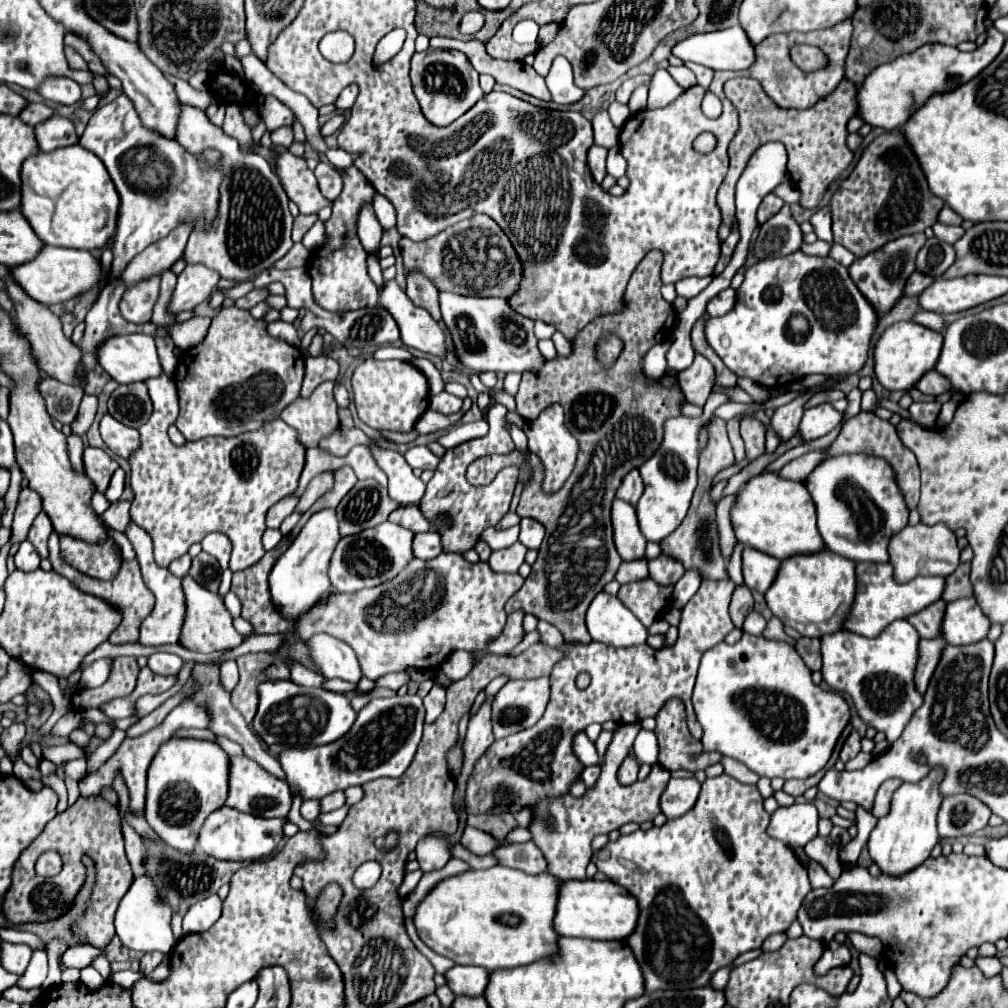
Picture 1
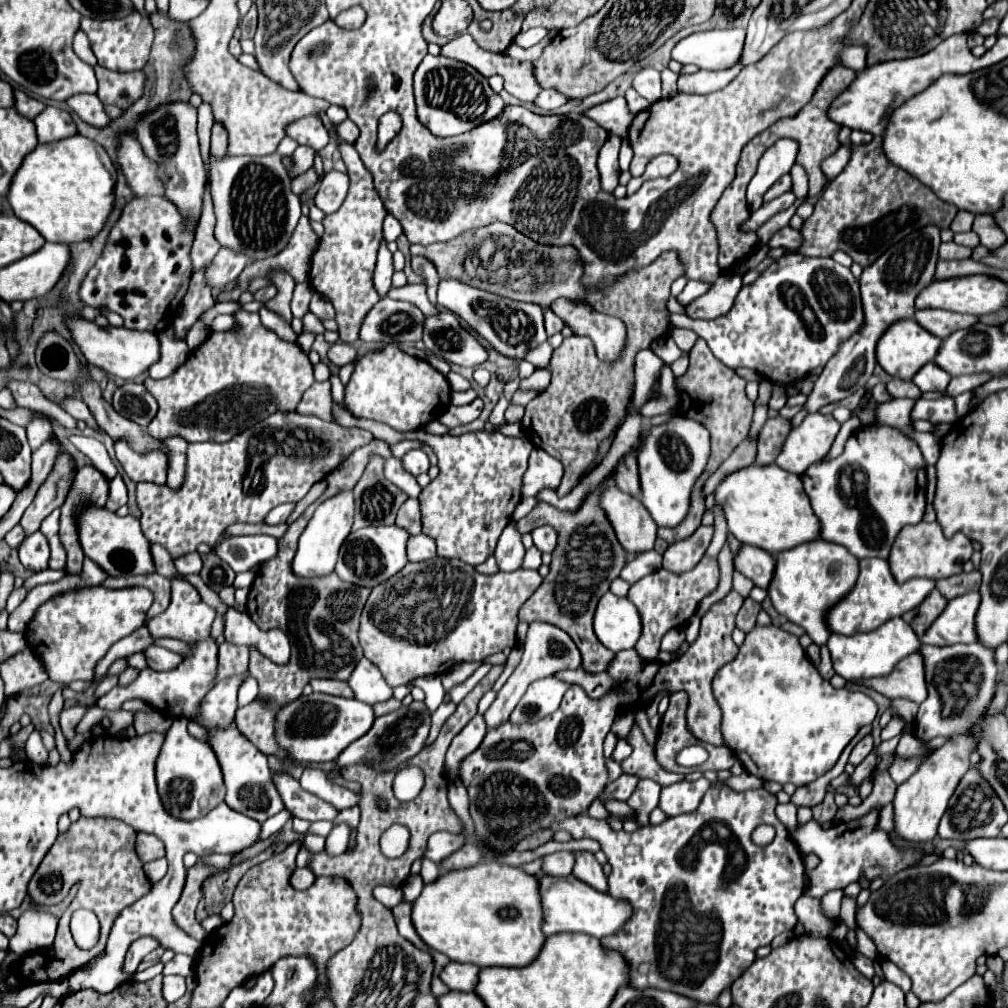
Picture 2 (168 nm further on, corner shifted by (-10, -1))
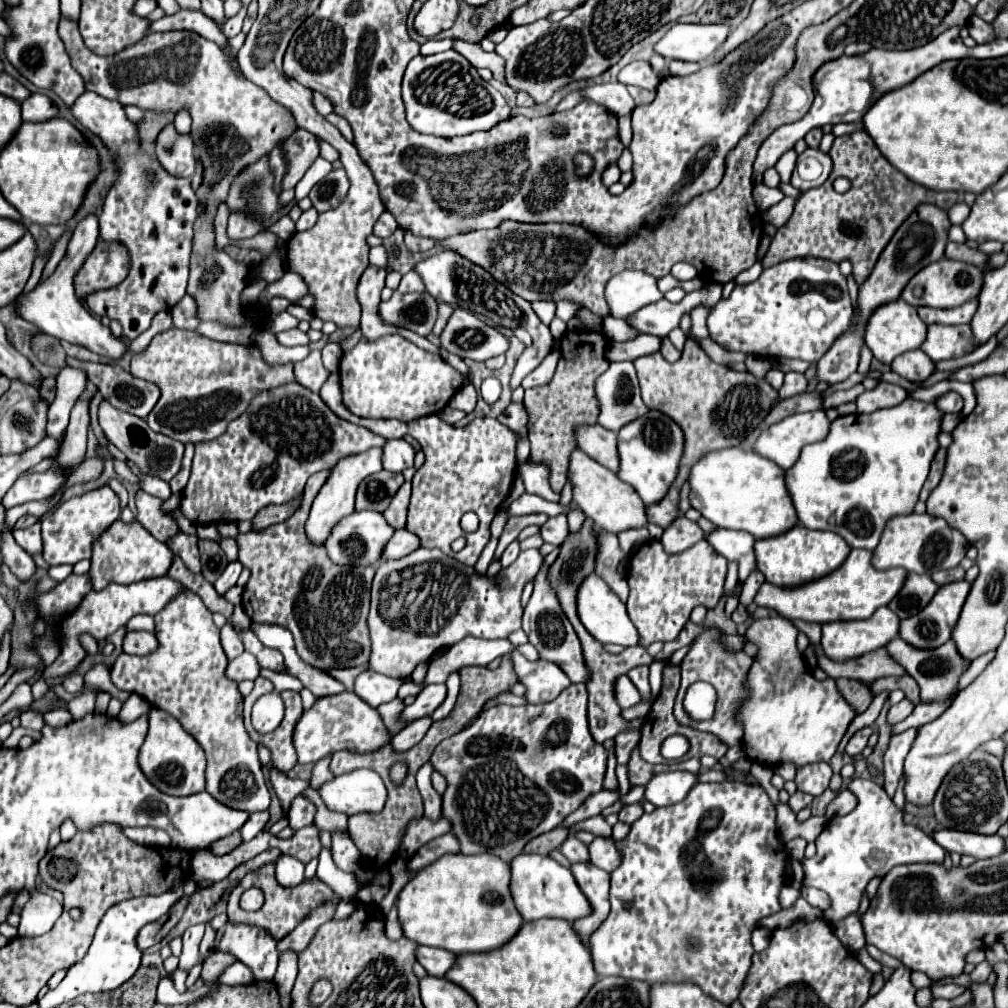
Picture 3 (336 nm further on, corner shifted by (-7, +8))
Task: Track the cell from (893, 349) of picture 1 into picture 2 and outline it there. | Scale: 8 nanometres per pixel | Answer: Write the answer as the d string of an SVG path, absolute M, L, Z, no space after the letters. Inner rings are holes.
M903 318L895 324L891 324L891 328L887 328L887 332L879 338L877 342L877 362L879 366L891 374L893 378L901 378L901 380L911 380L915 376L915 372L931 362L935 358L935 354L939 352L941 340L935 338L933 334L925 332L925 328L921 328L913 318Z

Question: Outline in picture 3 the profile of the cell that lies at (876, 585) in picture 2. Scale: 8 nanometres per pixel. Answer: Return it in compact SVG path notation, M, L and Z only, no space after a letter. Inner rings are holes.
M852 551L842 567L836 573L830 573L822 579L806 583L794 589L782 589L772 583L762 583L756 593L754 603L762 607L776 609L786 619L804 619L814 623L830 623L830 621L854 621L854 619L868 619L878 607L888 605L898 591L906 583L908 571L892 569L892 571L878 571L872 567L872 551Z

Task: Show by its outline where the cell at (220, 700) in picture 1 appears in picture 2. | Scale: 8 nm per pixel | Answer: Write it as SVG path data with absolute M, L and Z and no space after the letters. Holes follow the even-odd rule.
M275 774L273 782L283 798L285 808L291 812L293 818L301 818L307 822L317 822L317 820L335 820L337 810L331 804L325 804L317 796L305 792L295 778L289 774Z

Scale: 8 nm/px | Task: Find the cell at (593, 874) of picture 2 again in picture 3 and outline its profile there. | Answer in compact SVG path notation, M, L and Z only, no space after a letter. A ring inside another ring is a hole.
M572 863L570 871L576 877L576 883L584 891L584 895L592 903L592 915L574 921L576 931L580 931L580 937L584 939L584 943L588 943L588 935L594 931L596 925L600 925L606 919L610 911L608 903L610 875L592 863Z

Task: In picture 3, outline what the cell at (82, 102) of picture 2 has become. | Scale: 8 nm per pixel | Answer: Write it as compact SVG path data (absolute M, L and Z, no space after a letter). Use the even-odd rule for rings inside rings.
M84 91L70 109L88 131L100 135L102 141L118 153L120 175L104 201L100 215L100 241L118 241L130 255L130 271L124 283L94 291L84 303L98 317L108 315L110 319L118 319L122 323L124 339L132 341L150 327L158 311L172 309L186 295L198 197L190 187L190 179L172 179L160 163L156 163L154 155L138 151L136 127L128 121L120 103L104 99L94 91Z

